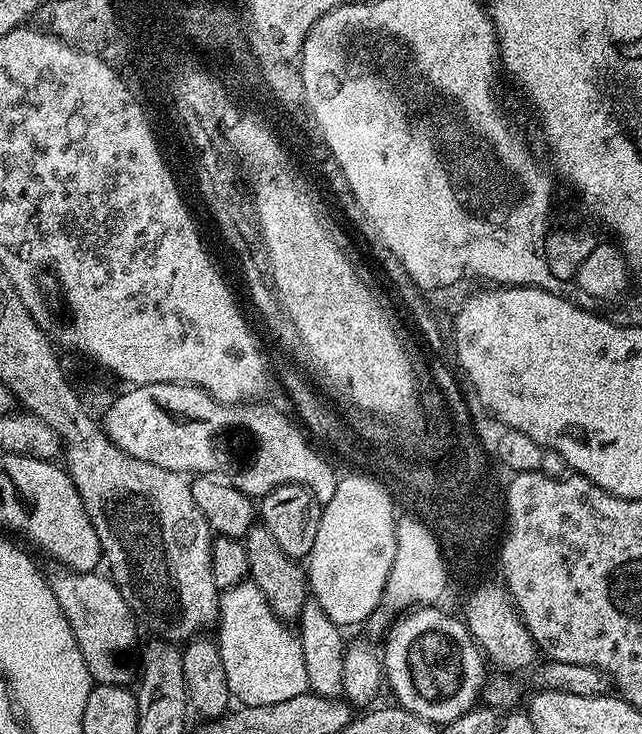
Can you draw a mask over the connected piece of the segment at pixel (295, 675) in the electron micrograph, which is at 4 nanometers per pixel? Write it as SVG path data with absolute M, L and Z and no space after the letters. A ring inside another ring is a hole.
M245 582L221 591L219 628L222 666L226 666L226 682L237 705L274 706L274 702L286 702L309 691L299 635L288 632L289 625L270 610L270 602L257 584Z

